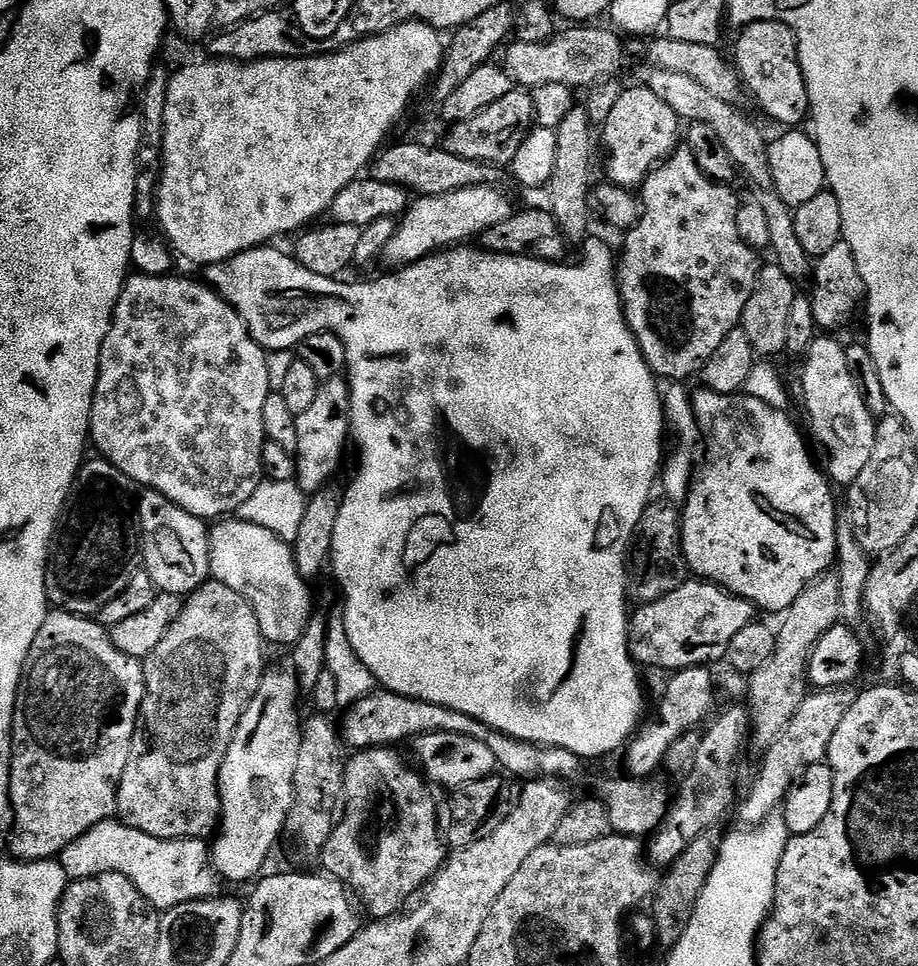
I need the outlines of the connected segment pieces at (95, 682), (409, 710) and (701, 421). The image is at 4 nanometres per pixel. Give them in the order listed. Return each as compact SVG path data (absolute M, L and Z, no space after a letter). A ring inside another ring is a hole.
M63 610L49 611L42 622L42 630L38 630L38 638L34 638L34 646L28 655L26 675L22 681L22 694L16 698L16 716L12 720L12 742L10 745L10 771L8 773L8 795L10 797L10 839L8 848L18 860L51 860L59 857L70 842L82 838L86 830L98 826L98 822L111 820L117 815L116 795L122 782L122 774L126 770L128 760L134 751L132 739L137 739L140 722L140 707L144 701L144 665L133 656L122 654L118 646L114 646L109 629L104 628L95 619L76 616Z
M377 690L371 692L366 698L362 698L357 704L351 705L347 709L348 712L344 716L344 724L342 720L342 735L344 743L349 749L363 750L365 748L387 748L389 746L400 746L403 740L408 742L415 741L417 736L425 736L426 734L434 734L435 732L449 732L450 734L466 734L470 738L478 738L491 743L494 754L496 755L496 763L509 777L521 778L525 781L535 780L537 778L555 778L561 782L569 782L580 772L581 757L576 756L566 748L550 748L543 744L527 744L525 740L519 740L513 736L507 736L505 732L495 732L488 724L484 724L481 720L475 720L470 714L464 714L456 709L450 709L446 706L440 706L434 702L424 702L418 698L410 698L403 696L397 692L387 690Z
M700 390L692 396L692 409L696 415L696 421L700 427L702 437L702 467L698 475L692 481L692 491L688 493L688 499L682 505L682 523L680 525L680 541L684 551L684 560L687 562L693 577L707 580L710 584L716 584L720 588L725 588L727 592L732 592L736 596L741 596L743 600L748 600L757 609L765 608L768 612L783 614L788 611L788 607L802 594L802 590L811 584L818 576L823 576L833 567L836 560L836 500L832 497L833 485L826 479L825 473L816 469L816 464L812 461L812 456L808 453L809 441L805 433L796 429L796 424L787 415L785 409L766 406L758 398L747 394L720 394L709 390Z

